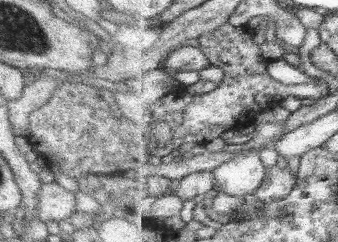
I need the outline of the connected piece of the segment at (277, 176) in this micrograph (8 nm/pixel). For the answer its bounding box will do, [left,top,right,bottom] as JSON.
[254,164,298,204]

